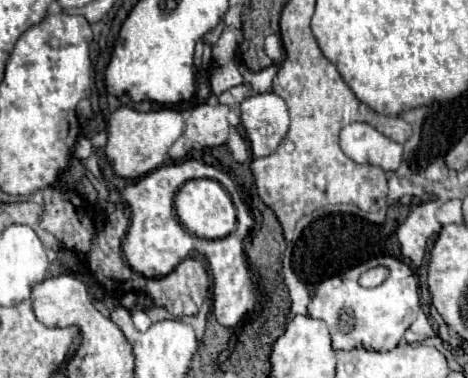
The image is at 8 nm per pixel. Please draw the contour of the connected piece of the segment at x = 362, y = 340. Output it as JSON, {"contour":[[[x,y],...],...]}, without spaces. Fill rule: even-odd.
{"contour":[[[379,256],[343,274],[325,278],[309,302],[309,316],[319,318],[329,326],[335,350],[367,348],[375,352],[389,352],[401,342],[405,330],[415,322],[419,308],[419,282],[411,268],[393,256]],[[373,266],[385,266],[389,270],[389,278],[377,288],[363,288],[357,282],[359,274]]]}

